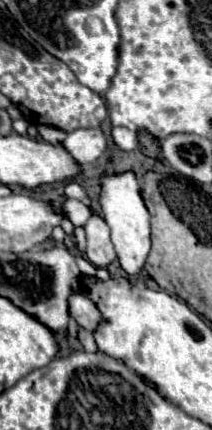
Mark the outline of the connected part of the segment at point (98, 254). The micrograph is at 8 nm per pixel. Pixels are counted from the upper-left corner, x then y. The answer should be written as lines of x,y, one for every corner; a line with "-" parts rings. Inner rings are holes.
98,215
90,217
90,221
86,223
86,239
88,239
86,259
94,267
108,267
116,259
116,251
110,241
108,225
104,223
102,217

